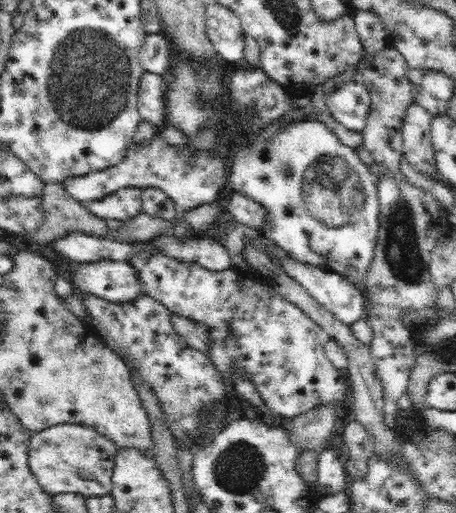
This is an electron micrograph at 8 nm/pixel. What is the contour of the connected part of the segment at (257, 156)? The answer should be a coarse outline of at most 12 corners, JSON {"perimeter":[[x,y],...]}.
{"perimeter":[[326,124],[232,155],[262,235],[364,290],[379,179]]}

